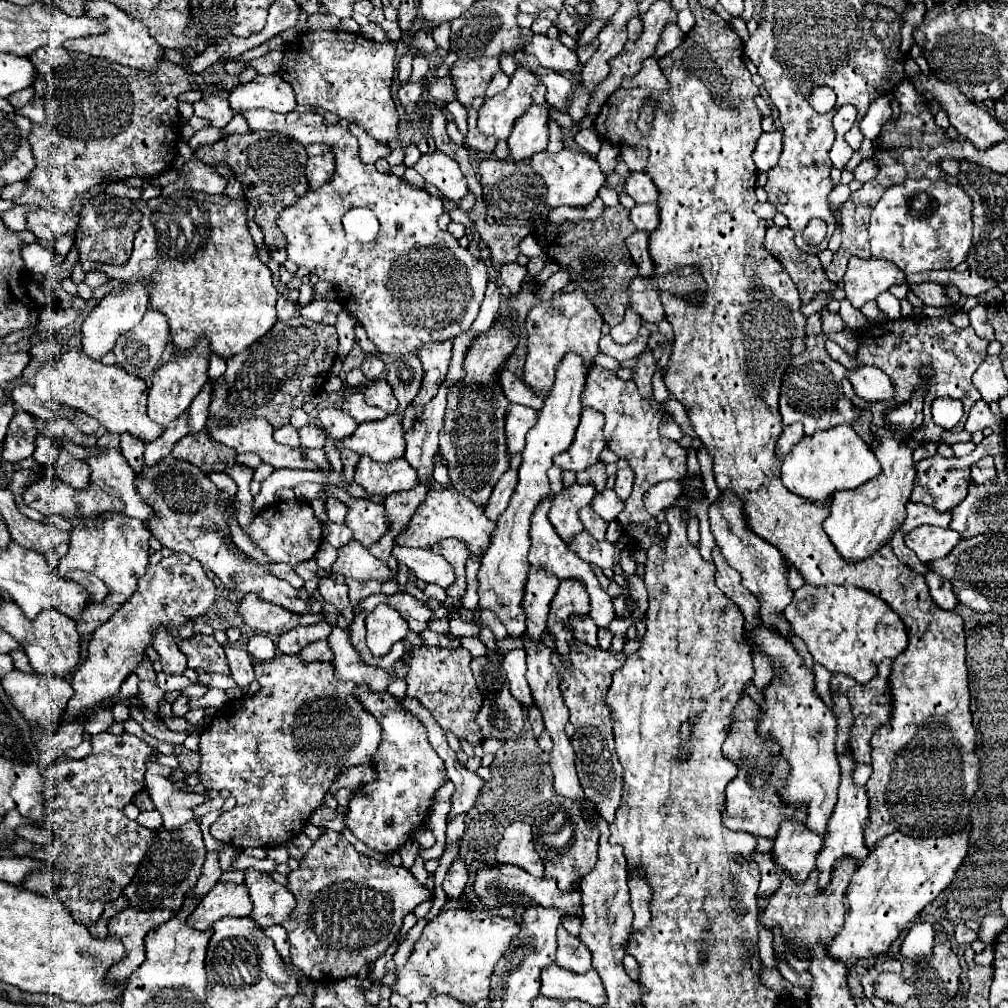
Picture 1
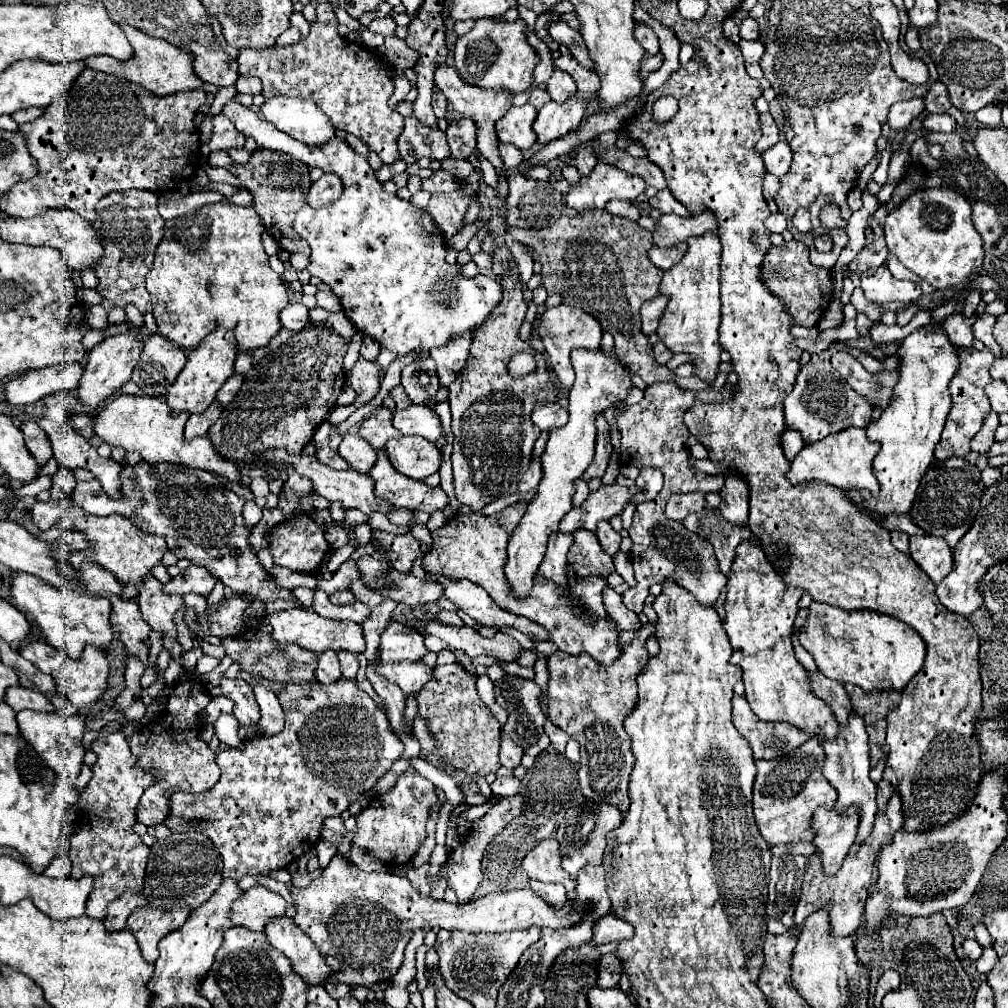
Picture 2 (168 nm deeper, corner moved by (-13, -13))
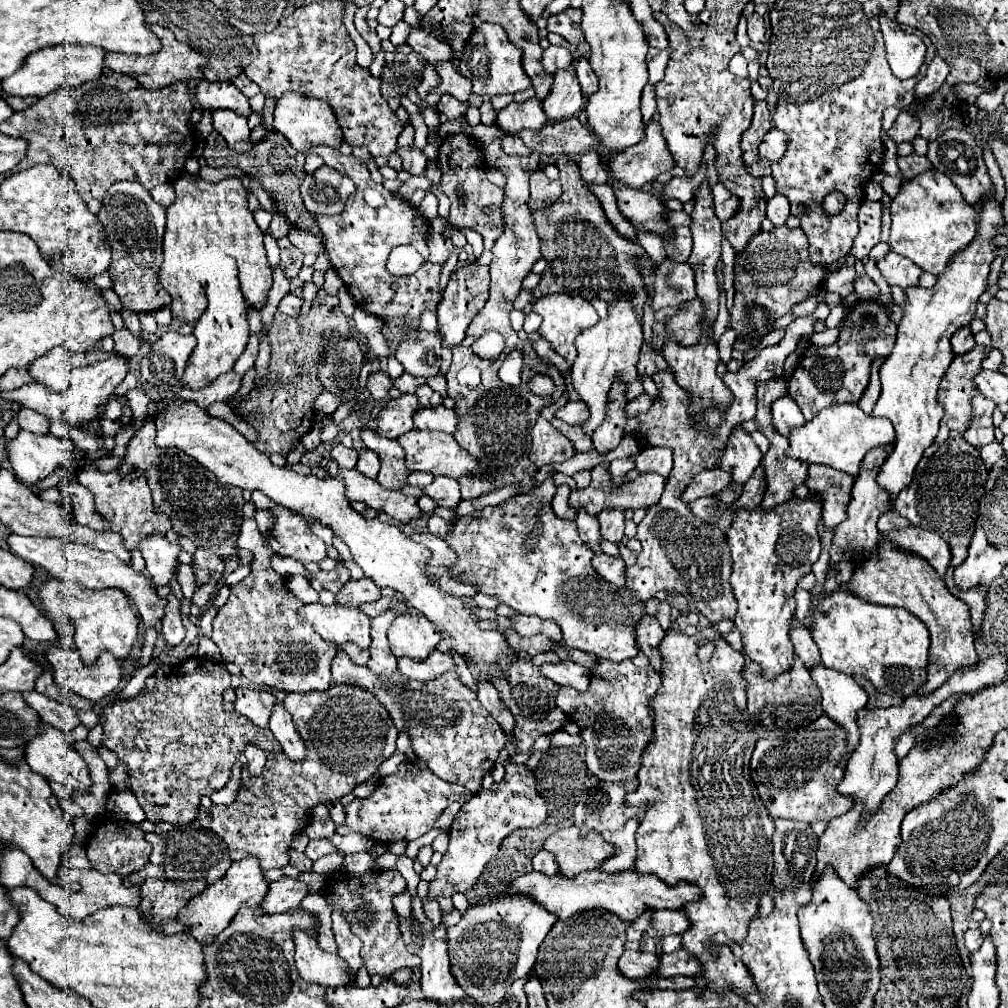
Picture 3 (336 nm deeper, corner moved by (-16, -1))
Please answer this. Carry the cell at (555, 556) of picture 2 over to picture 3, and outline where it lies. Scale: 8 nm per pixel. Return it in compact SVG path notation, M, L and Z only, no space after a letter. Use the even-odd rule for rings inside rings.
M560 485L558 491L556 491L556 497L552 499L552 509L554 509L554 513L556 513L558 517L562 517L562 519L576 519L576 511L574 511L574 507L570 507L570 503L568 503L570 493L572 493L572 489L570 489L568 485Z

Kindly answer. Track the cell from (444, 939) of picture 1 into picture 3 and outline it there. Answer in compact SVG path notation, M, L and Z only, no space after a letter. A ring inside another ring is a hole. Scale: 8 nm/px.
M502 895L492 903L470 905L462 921L448 927L452 975L466 995L482 1007L504 999L508 987L534 969L538 947L556 921L556 915L524 895Z

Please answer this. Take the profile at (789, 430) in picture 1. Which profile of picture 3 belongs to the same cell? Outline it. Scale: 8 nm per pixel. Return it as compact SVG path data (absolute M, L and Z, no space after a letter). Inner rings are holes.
M788 395L780 397L780 399L776 399L772 403L772 415L774 415L774 427L784 437L788 437L794 427L804 425L802 413L800 413L796 401L792 397L788 397Z

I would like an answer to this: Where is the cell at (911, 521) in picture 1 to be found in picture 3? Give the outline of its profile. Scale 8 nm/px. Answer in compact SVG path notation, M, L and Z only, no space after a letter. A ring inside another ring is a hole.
M810 465L808 467L808 479L806 487L814 493L820 493L822 497L822 519L826 527L836 527L846 517L846 507L850 501L850 489L852 489L854 477L836 471L834 467L826 465ZM842 513L842 517L840 517Z

